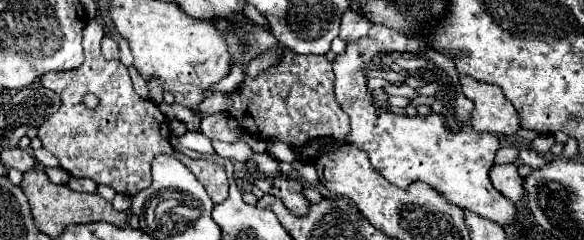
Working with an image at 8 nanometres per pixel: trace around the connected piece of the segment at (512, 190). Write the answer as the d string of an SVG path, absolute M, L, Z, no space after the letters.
M514 163L494 165L490 171L490 181L506 199L510 199L514 203L518 203L524 197L522 177L518 175L518 169Z

